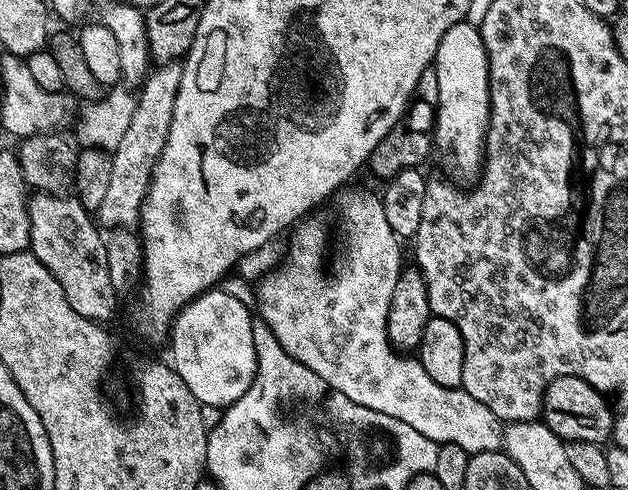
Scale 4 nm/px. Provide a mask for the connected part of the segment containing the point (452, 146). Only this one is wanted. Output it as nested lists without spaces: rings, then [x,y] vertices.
[[[464,21],[451,25],[443,33],[443,41],[439,41],[435,68],[438,75],[435,147],[445,154],[445,163],[458,175],[458,180],[472,180],[481,173],[485,131],[489,127],[489,54],[485,52],[480,30]]]

